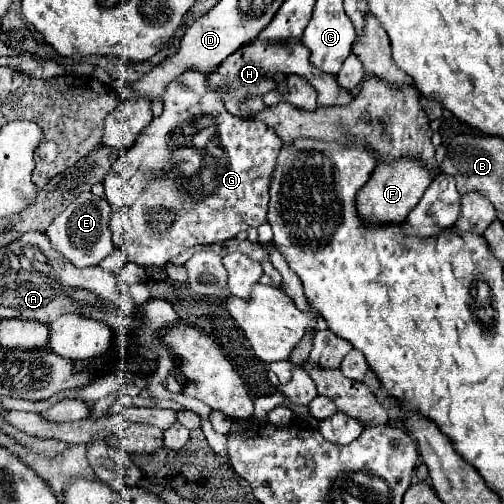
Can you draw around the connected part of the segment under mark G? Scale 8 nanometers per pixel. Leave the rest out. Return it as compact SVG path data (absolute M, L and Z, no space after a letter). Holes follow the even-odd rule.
M190 70L190 72L182 74L180 78L176 78L176 80L168 86L168 90L166 90L166 94L164 94L164 112L162 112L162 116L160 116L160 118L154 118L154 120L148 124L148 128L138 136L136 144L134 144L130 150L126 150L126 154L122 154L122 156L114 162L114 166L110 168L110 172L106 174L104 192L106 192L106 200L108 200L110 206L112 206L112 218L110 218L110 222L108 222L108 228L110 228L110 232L112 232L112 242L114 242L114 246L120 246L120 248L126 252L128 260L134 262L134 264L138 264L138 266L164 266L170 258L178 256L180 252L184 252L184 250L190 248L190 246L198 246L198 244L204 244L204 246L206 246L206 244L224 242L224 240L234 238L238 232L248 230L250 226L258 228L260 224L266 222L268 200L270 200L268 188L270 188L272 172L274 172L274 168L276 168L278 152L282 150L284 142L282 142L282 138L278 138L278 136L274 134L274 130L272 130L270 126L266 126L266 124L262 124L262 122L258 122L258 120L242 120L242 118L238 118L238 116L232 116L232 114L224 108L224 102L222 102L222 98L220 98L220 94L218 94L216 90L208 90L208 76L210 76L210 74L202 74L202 72L192 72L192 70ZM198 116L212 116L214 122L216 122L216 128L218 128L218 136L214 136L212 142L210 142L206 148L194 148L194 146L188 144L188 142L184 142L184 144L176 142L178 138L174 136L174 132L176 132L178 128L182 128L184 124L196 120Z

